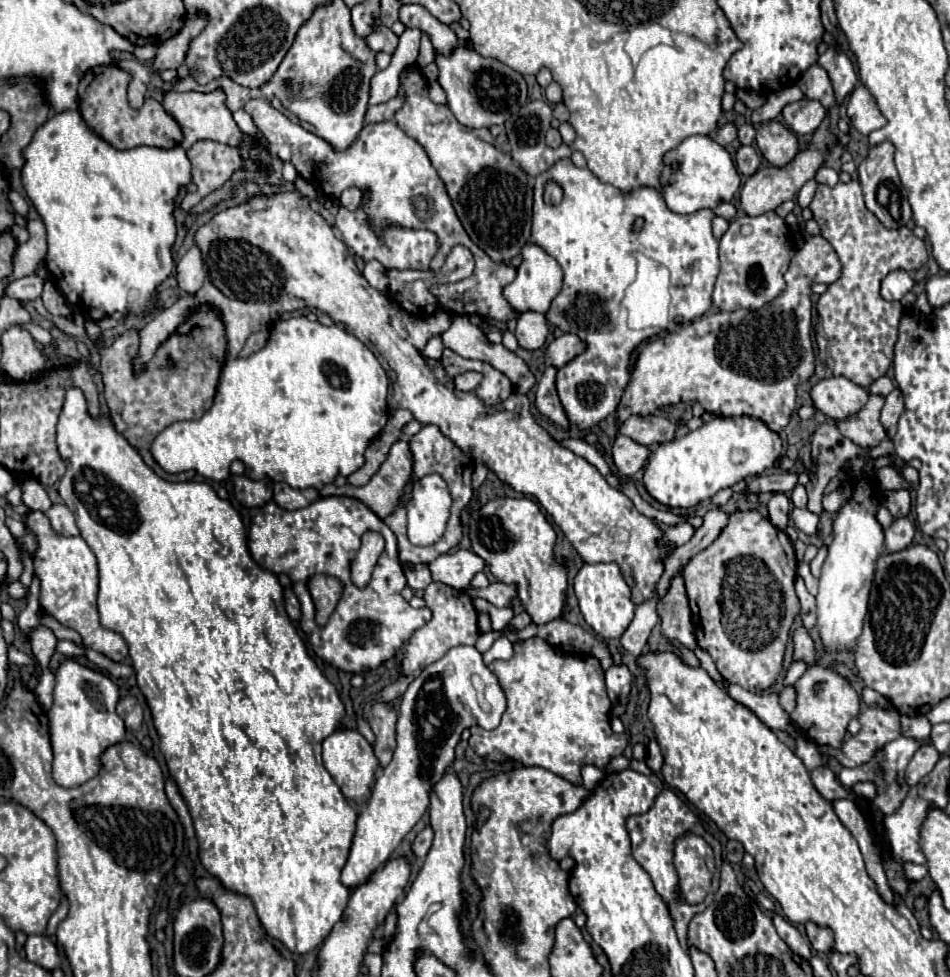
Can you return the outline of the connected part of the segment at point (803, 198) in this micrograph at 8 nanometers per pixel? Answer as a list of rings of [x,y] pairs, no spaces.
[[[807,181],[807,183],[801,187],[799,195],[797,195],[797,203],[799,203],[801,207],[809,207],[809,203],[811,203],[811,199],[813,199],[813,195],[815,195],[815,189],[817,189],[817,183],[815,183],[815,181]]]

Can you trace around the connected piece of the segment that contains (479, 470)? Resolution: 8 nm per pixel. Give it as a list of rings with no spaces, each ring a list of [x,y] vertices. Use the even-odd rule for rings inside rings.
[[[479,463],[475,466],[473,475],[472,475],[473,490],[479,489],[479,487],[482,485],[483,481],[485,481],[488,472],[489,472],[489,469],[483,463]]]

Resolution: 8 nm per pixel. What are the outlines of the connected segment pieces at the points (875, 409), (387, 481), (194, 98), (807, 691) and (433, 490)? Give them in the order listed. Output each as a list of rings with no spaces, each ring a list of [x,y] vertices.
[[[871,395],[869,403],[855,415],[845,421],[837,421],[839,431],[849,437],[859,447],[877,447],[885,439],[885,429],[879,423],[879,411],[885,397]]]
[[[399,439],[397,443],[391,445],[385,461],[381,463],[379,471],[369,479],[367,485],[363,487],[353,487],[353,485],[343,485],[343,487],[337,487],[335,483],[331,485],[325,485],[321,489],[321,497],[329,497],[329,495],[345,495],[345,497],[353,497],[353,499],[359,499],[363,501],[377,517],[387,517],[389,513],[395,511],[397,503],[399,503],[399,497],[403,493],[403,487],[405,483],[411,479],[411,453],[409,453],[409,447],[407,447],[407,441],[405,439]]]
[[[215,89],[211,93],[199,93],[199,91],[187,91],[187,93],[167,93],[163,99],[163,107],[167,109],[169,115],[173,115],[177,119],[177,123],[183,129],[183,141],[181,147],[189,149],[193,143],[203,141],[203,139],[213,139],[217,143],[227,143],[231,147],[239,147],[241,141],[245,137],[249,137],[247,133],[243,133],[237,123],[233,121],[231,111],[227,109],[225,103],[225,93],[221,89]]]
[[[811,667],[795,683],[795,689],[797,689],[797,707],[791,713],[791,721],[803,731],[807,739],[813,739],[819,745],[839,747],[843,743],[849,721],[859,715],[859,695],[851,687],[851,683],[845,677],[837,675],[835,671]]]
[[[427,475],[413,483],[413,495],[407,505],[407,535],[413,545],[433,545],[439,541],[439,537],[445,531],[447,519],[449,519],[449,507],[451,507],[451,495],[445,485],[445,481],[439,475]]]

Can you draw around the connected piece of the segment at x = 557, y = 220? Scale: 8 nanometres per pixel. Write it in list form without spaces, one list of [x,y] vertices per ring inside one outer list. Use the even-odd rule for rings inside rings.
[[[561,159],[549,171],[543,171],[535,177],[535,195],[533,195],[533,231],[531,241],[543,247],[563,269],[563,287],[553,299],[549,311],[545,313],[547,321],[559,327],[565,333],[575,333],[583,343],[585,351],[573,357],[565,367],[557,369],[557,393],[565,407],[565,413],[573,425],[579,429],[591,429],[593,425],[601,423],[607,415],[617,409],[617,403],[629,383],[631,375],[631,355],[637,345],[653,335],[655,329],[629,329],[627,327],[627,309],[621,305],[625,289],[635,281],[635,253],[645,255],[667,255],[667,269],[671,273],[671,309],[669,317],[683,315],[683,321],[693,321],[701,317],[711,307],[711,293],[719,273],[719,259],[717,259],[717,239],[711,233],[711,219],[715,213],[711,209],[695,211],[693,215],[677,215],[667,209],[663,195],[655,187],[639,187],[635,191],[617,191],[617,187],[601,183],[587,167],[575,167],[571,159]],[[545,181],[557,181],[565,195],[561,205],[545,205],[543,201],[543,185]],[[637,217],[645,219],[645,227],[635,233],[631,229]]]

